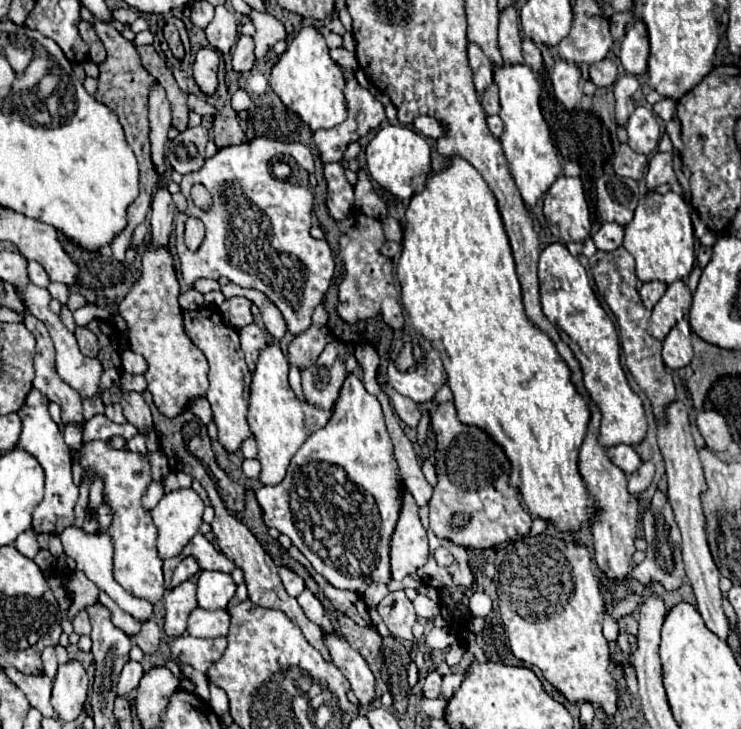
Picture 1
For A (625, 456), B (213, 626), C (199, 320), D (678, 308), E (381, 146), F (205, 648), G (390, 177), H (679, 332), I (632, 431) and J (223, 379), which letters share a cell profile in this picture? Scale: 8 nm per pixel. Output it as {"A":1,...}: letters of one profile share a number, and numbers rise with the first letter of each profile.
{"A":1,"B":2,"C":3,"D":4,"E":5,"F":6,"G":5,"H":7,"I":8,"J":3}

